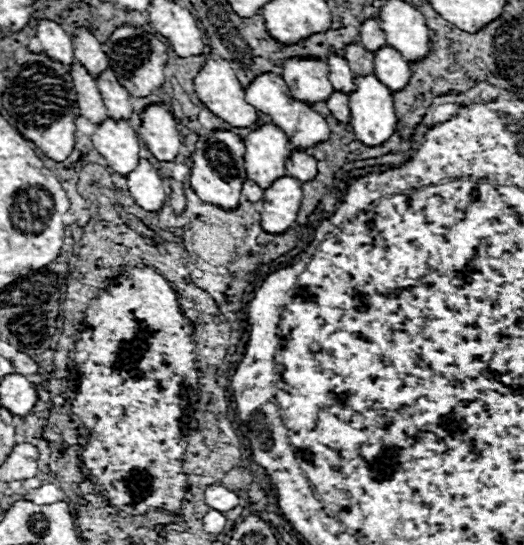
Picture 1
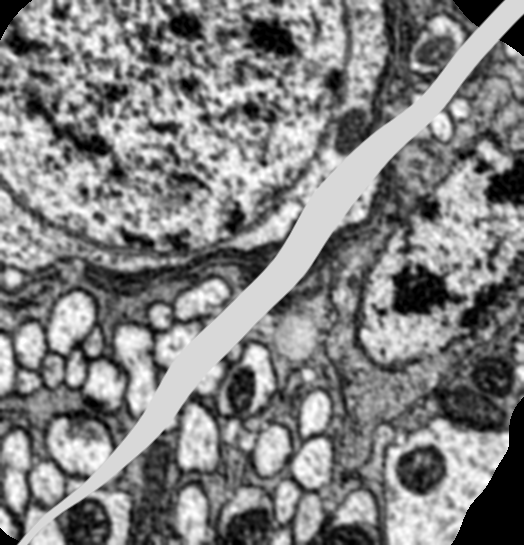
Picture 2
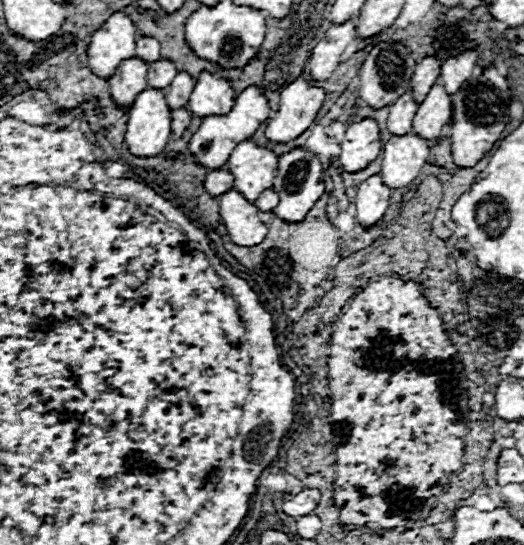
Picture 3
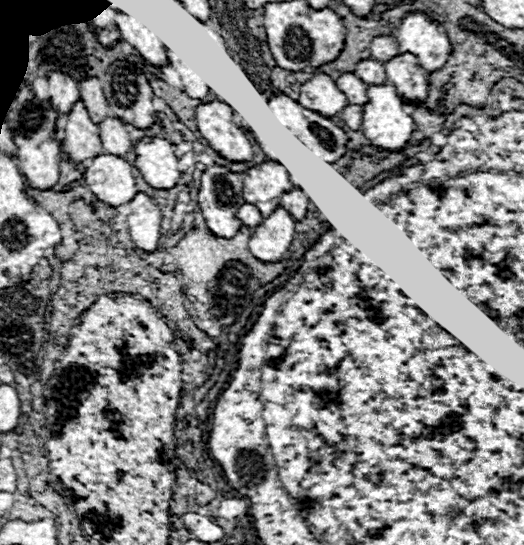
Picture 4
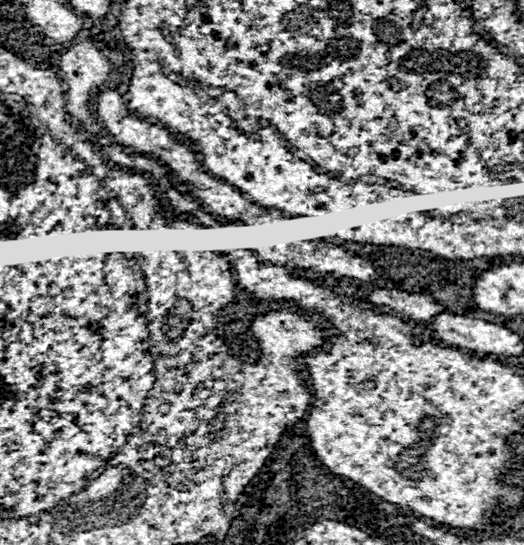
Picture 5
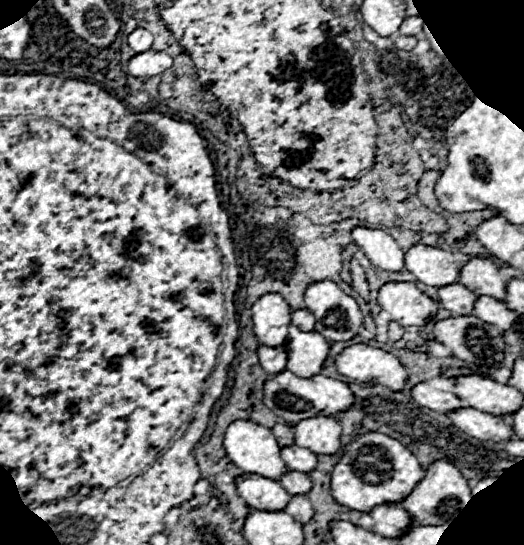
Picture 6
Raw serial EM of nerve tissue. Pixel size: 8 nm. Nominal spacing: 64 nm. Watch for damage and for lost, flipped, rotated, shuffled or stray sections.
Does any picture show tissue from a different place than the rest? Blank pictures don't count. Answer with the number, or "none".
5

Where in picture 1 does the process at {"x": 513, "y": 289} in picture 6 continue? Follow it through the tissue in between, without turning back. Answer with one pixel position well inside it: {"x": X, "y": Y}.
{"x": 58, "y": 44}

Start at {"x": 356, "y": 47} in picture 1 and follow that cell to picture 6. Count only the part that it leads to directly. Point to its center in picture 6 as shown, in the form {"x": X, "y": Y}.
{"x": 298, "y": 483}

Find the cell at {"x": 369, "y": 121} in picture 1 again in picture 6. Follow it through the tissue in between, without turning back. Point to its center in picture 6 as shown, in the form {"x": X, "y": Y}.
{"x": 254, "y": 449}

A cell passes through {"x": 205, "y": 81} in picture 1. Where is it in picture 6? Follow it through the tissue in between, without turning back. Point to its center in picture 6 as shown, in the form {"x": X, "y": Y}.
{"x": 359, "y": 361}

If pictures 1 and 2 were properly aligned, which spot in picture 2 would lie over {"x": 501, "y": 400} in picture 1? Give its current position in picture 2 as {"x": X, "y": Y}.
{"x": 136, "y": 15}

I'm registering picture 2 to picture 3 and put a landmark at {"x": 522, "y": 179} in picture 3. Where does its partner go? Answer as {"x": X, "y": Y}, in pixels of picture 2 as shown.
{"x": 426, "y": 515}

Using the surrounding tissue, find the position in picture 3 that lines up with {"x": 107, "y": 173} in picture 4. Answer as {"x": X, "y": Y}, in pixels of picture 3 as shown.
{"x": 405, "y": 160}

